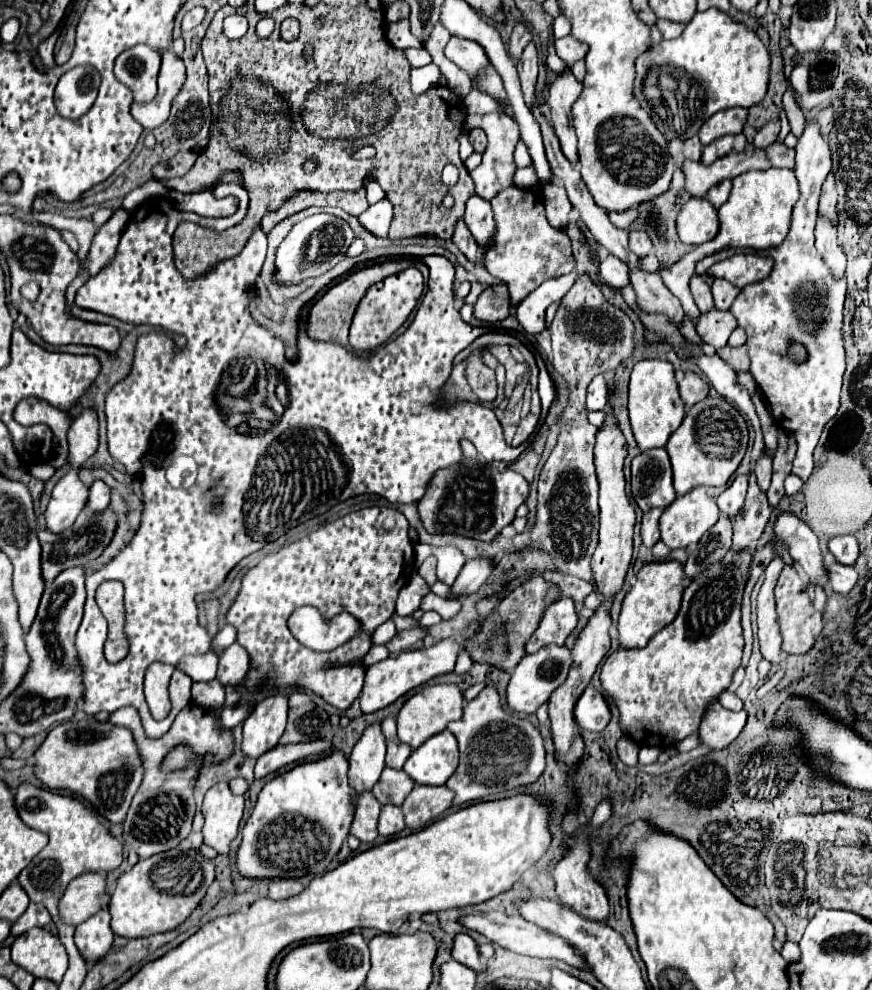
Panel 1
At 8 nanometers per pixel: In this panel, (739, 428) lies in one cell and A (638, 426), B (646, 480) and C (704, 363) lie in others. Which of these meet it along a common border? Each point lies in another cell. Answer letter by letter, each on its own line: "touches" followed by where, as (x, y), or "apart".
A: touches (675, 429)
B: touches (671, 468)
C: touches (739, 410)

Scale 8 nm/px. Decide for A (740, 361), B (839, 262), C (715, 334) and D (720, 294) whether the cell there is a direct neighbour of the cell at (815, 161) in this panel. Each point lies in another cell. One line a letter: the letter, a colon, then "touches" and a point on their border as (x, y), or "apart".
A: touches (748, 357)
B: touches (820, 256)
C: touches (733, 316)
D: touches (734, 299)

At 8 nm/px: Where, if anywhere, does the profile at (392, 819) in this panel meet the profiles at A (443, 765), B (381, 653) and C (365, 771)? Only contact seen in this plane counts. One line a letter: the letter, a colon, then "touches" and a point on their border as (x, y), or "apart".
A: apart
B: apart
C: apart

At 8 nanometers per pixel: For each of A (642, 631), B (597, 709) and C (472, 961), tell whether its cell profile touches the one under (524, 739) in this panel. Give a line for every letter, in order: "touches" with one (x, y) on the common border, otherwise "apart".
A: apart
B: apart
C: apart

